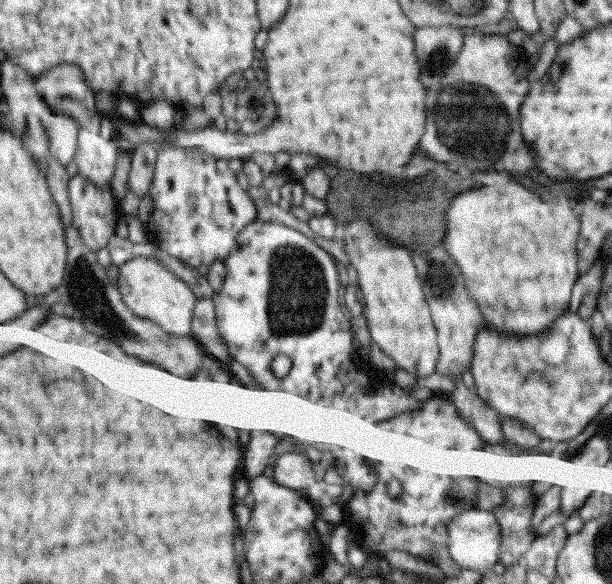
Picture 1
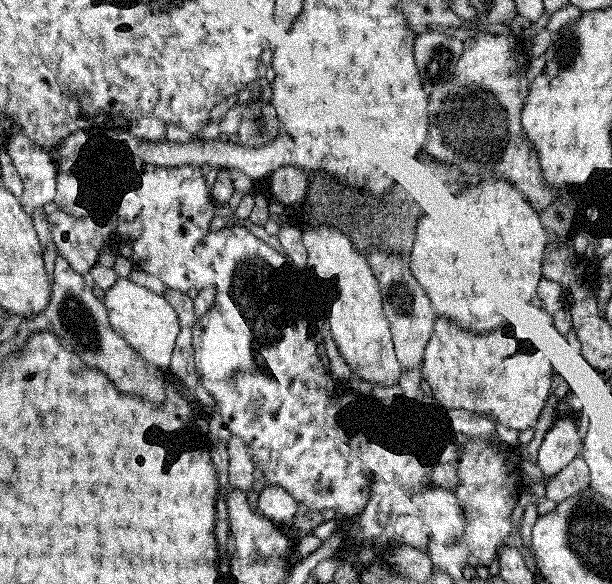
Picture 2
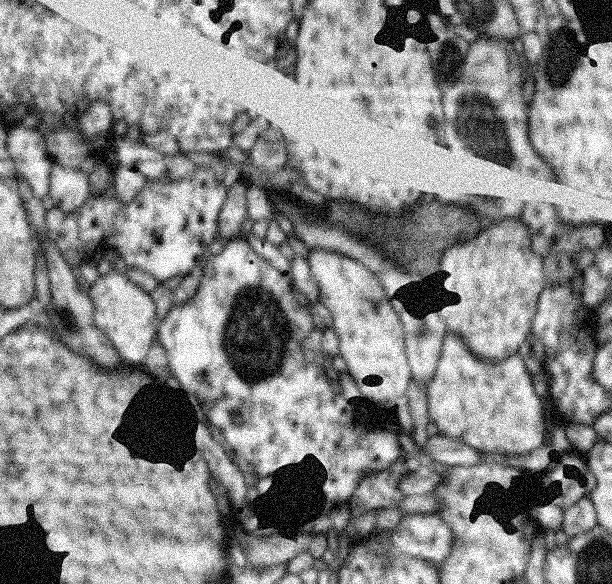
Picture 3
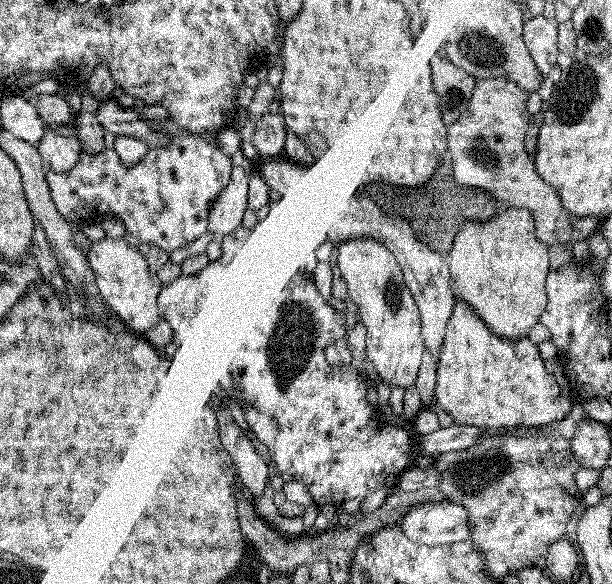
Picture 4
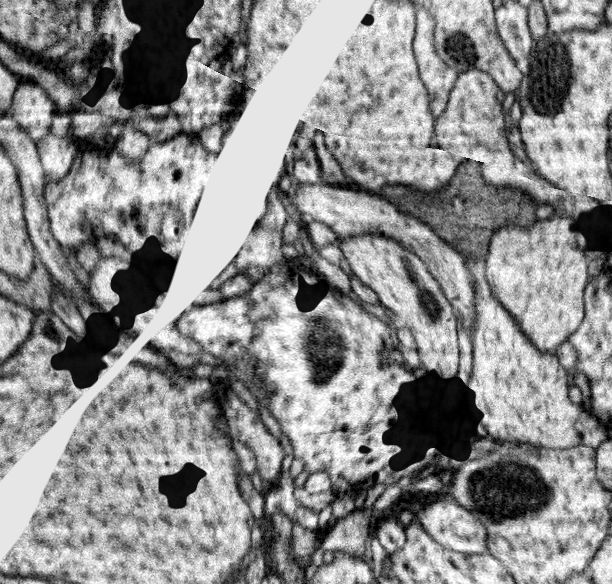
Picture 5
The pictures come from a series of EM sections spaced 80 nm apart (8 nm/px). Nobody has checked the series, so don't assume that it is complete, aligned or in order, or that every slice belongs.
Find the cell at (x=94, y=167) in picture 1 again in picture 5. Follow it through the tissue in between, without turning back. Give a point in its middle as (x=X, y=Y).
(x=58, y=156)

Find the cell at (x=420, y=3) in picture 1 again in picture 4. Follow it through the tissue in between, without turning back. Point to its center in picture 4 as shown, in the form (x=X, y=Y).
(x=482, y=31)

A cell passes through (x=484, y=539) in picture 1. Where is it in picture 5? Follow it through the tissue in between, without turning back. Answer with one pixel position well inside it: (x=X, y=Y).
(x=445, y=520)

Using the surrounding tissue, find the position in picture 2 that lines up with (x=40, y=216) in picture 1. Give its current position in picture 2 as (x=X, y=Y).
(x=24, y=242)

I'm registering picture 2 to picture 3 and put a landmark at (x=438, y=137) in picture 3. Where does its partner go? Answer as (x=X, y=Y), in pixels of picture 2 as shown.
(x=423, y=134)

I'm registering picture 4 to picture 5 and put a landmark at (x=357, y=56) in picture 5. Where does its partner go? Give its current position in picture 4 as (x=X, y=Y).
(x=354, y=41)

